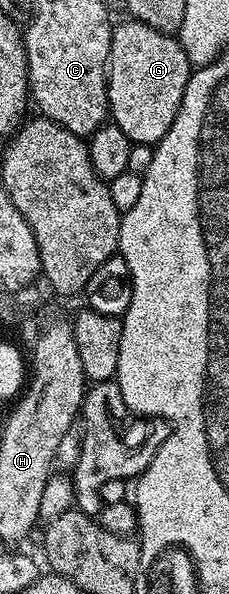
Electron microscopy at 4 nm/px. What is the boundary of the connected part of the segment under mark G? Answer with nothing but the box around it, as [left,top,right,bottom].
[109,19,191,145]

